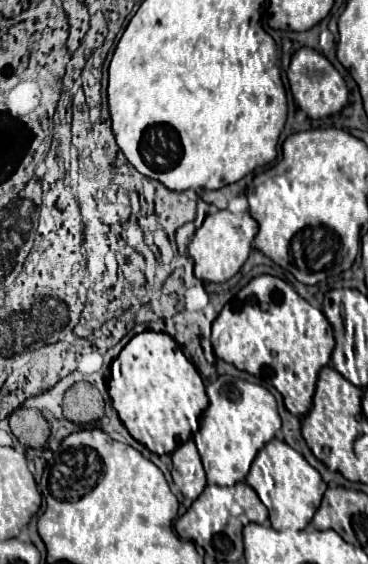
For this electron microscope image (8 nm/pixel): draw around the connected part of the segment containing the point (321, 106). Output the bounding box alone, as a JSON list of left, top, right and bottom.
[287,47,347,119]

